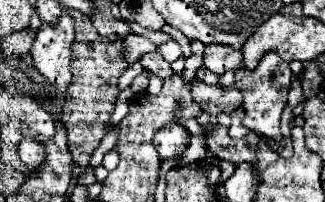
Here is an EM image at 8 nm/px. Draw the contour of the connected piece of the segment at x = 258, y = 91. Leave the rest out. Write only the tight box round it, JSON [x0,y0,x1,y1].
[235,52,291,140]

